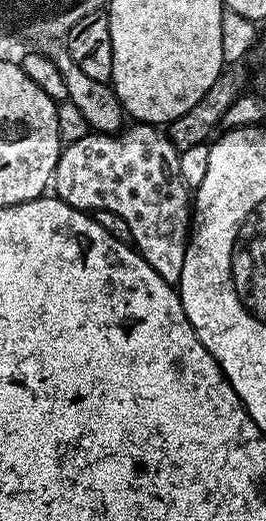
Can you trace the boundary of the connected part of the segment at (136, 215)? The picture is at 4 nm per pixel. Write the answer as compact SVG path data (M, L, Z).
M141 122L131 123L117 134L87 134L78 141L67 143L58 155L54 179L53 195L68 206L81 212L97 214L115 212L128 222L130 240L133 247L164 278L164 282L178 285L180 270L184 270L186 242L190 239L192 227L192 192L181 177L178 147L171 142L169 135L161 127Z

